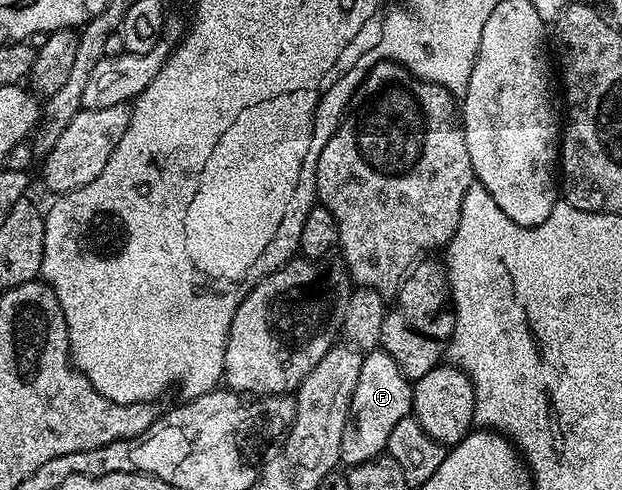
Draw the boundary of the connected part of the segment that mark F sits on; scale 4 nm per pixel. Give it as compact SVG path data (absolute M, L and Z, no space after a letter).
M385 349L368 350L363 356L363 367L359 367L359 383L355 383L349 418L343 427L341 465L352 467L382 456L387 450L387 439L391 439L391 430L399 419L410 416L412 412L413 387L409 378L403 375L399 363L395 363Z

